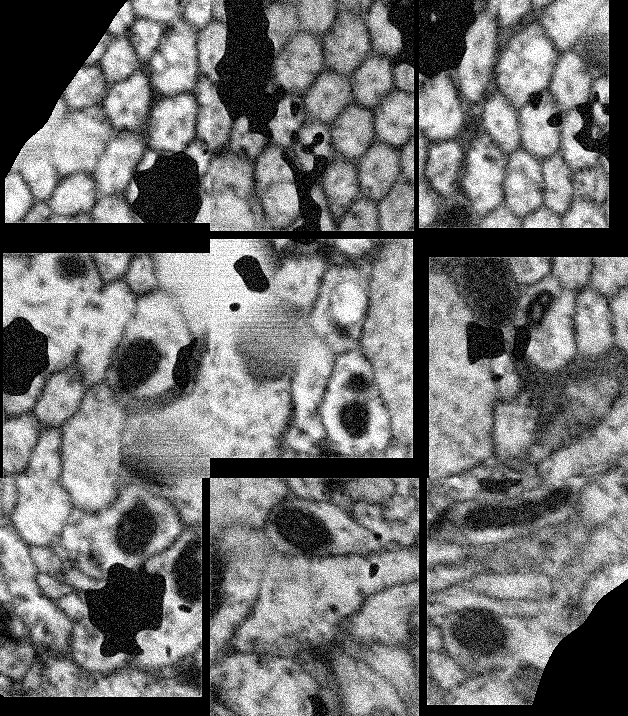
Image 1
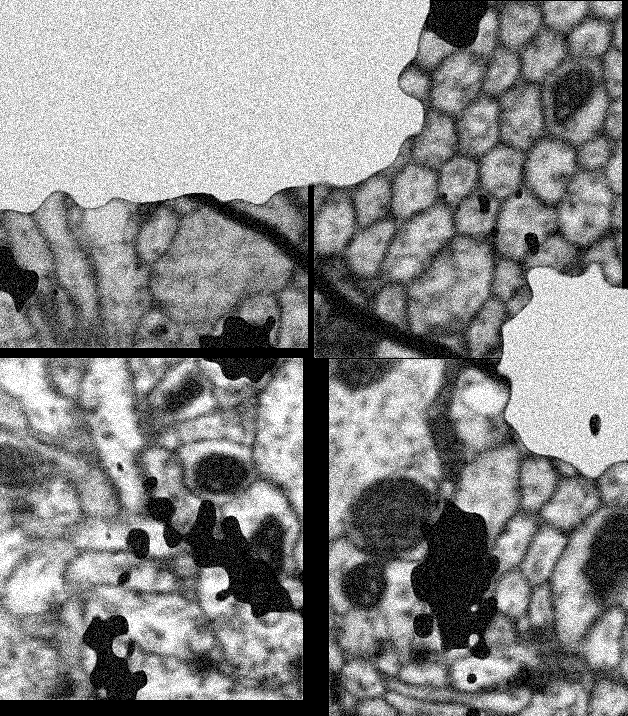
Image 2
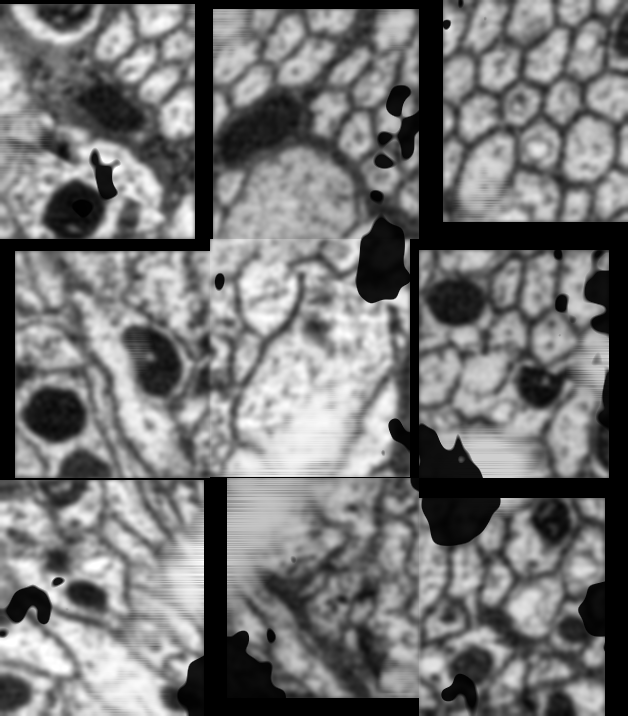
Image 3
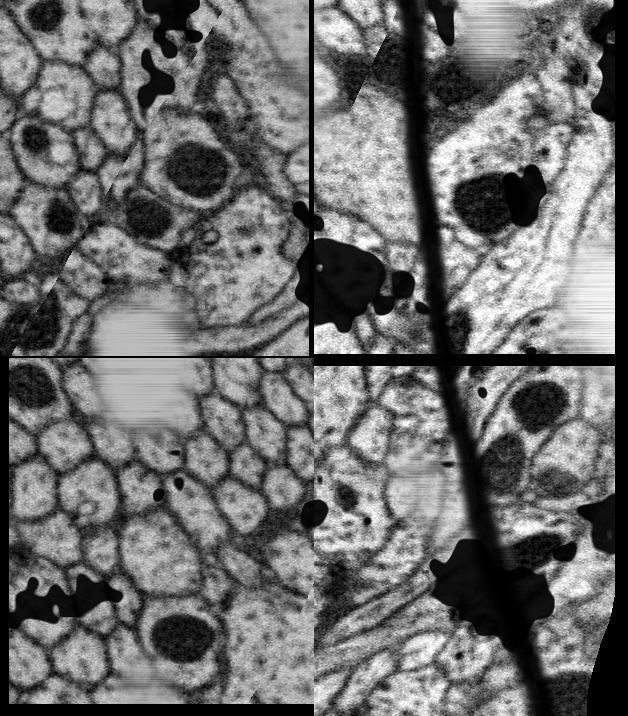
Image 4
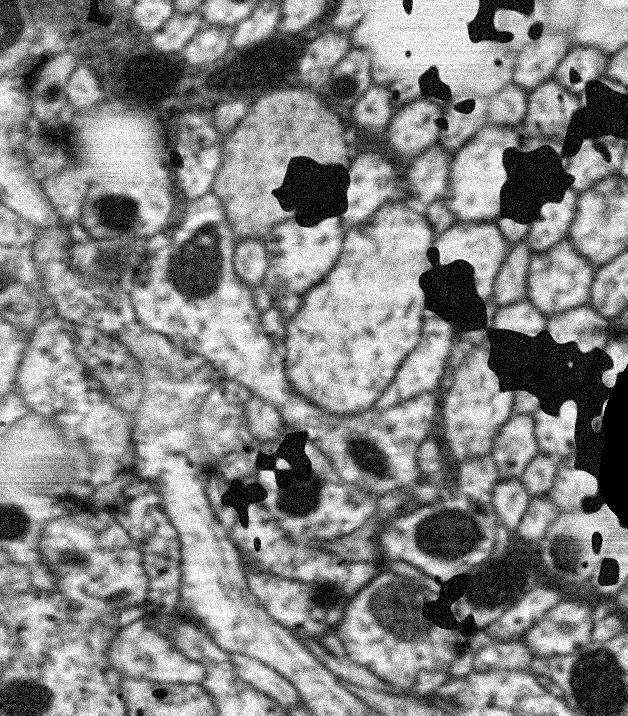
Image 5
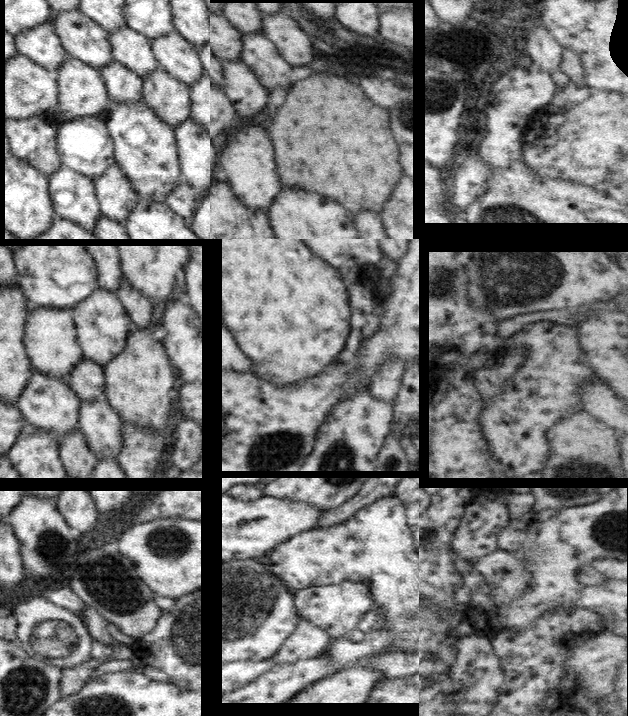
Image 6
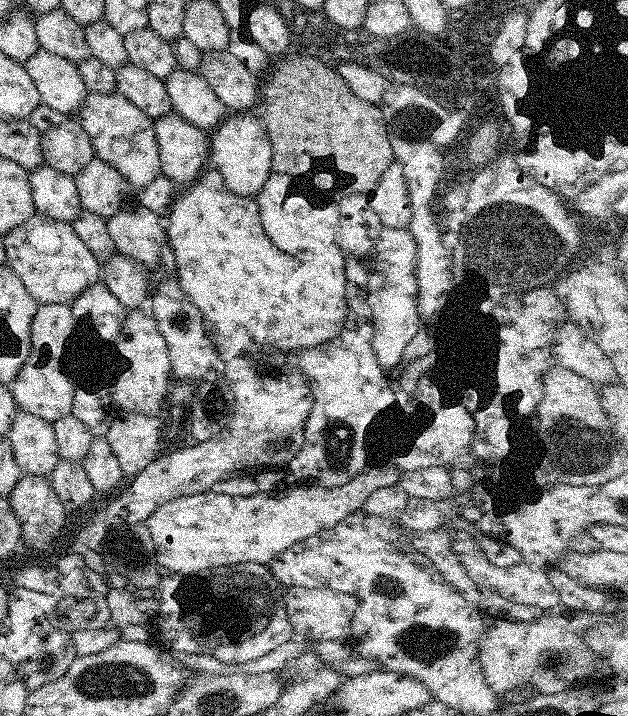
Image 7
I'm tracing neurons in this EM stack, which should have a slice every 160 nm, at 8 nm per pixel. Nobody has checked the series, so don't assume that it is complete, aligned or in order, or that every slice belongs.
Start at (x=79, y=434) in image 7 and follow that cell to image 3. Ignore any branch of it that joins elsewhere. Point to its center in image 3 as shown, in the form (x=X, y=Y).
(x=490, y=539)

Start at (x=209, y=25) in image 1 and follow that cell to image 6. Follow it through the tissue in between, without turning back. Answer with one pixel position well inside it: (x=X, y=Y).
(x=39, y=45)

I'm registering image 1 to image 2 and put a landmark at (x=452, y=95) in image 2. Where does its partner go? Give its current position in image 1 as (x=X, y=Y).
(x=349, y=33)

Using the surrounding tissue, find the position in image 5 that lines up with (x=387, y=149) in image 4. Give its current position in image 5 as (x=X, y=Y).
(x=262, y=172)

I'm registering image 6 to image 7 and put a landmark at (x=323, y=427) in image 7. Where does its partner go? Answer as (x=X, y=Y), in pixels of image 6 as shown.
(x=323, y=435)

